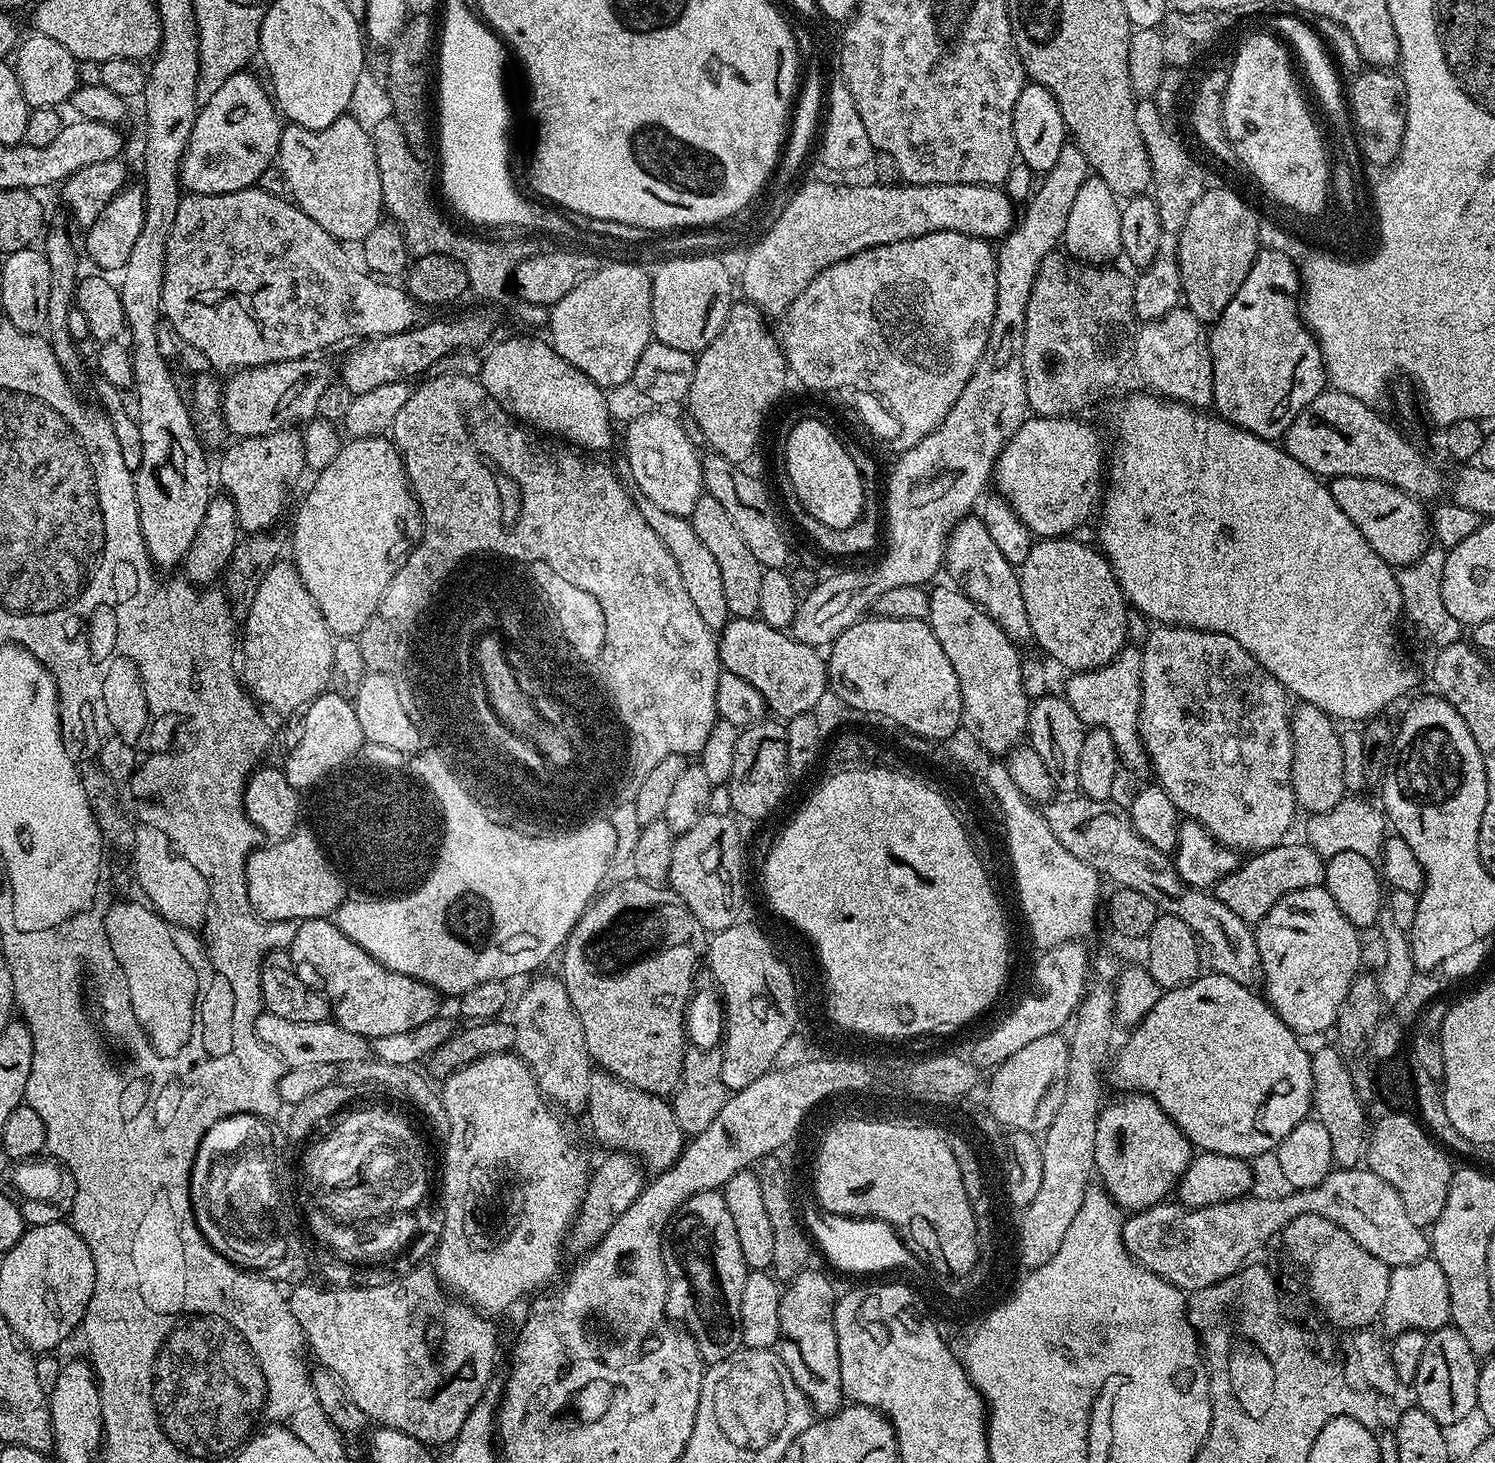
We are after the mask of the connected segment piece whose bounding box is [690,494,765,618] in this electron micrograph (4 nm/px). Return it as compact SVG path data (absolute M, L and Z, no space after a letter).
M702 494L698 498L698 506L694 506L690 517L694 526L694 534L706 542L710 554L718 561L718 571L722 573L722 586L726 590L726 606L729 617L732 618L756 618L760 614L760 596L762 591L762 574L764 568L754 558L750 546L742 542L742 534L738 534L738 526L726 514L722 502L718 498Z

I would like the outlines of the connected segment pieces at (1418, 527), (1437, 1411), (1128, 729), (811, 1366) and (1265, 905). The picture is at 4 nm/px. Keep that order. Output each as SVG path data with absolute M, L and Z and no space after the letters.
M1338 477L1331 481L1330 487L1334 502L1342 506L1342 514L1358 526L1374 554L1386 563L1393 566L1412 564L1429 548L1433 539L1429 509L1409 492L1368 477Z
M1445 1326L1436 1332L1430 1332L1422 1362L1418 1362L1418 1374L1414 1381L1415 1403L1441 1426L1460 1424L1471 1412L1477 1411L1479 1373L1478 1357L1474 1350L1470 1350L1466 1338L1462 1338L1457 1328Z
M1125 646L1109 664L1101 668L1088 668L1085 672L1072 672L1065 682L1062 695L1070 702L1070 710L1086 726L1099 726L1114 738L1120 767L1136 776L1149 775L1148 752L1140 740L1140 679L1142 678L1143 651L1139 647Z
M805 1270L793 1280L787 1281L780 1294L778 1322L780 1338L778 1351L790 1378L794 1378L802 1394L812 1403L817 1417L833 1416L845 1407L846 1397L842 1390L842 1374L838 1362L838 1338L834 1330L832 1312L836 1309L838 1292L820 1272Z
M1281 842L1265 852L1249 855L1240 867L1216 883L1214 895L1250 926L1255 926L1270 910L1270 906L1274 906L1274 902L1278 902L1286 894L1323 885L1326 863L1323 856L1318 855L1307 842L1288 843Z

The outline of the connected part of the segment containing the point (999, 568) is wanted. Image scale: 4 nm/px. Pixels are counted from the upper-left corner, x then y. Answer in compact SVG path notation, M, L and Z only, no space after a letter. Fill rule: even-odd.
M969 514L952 528L952 533L948 536L944 547L943 567L946 572L948 568L949 577L947 576L947 579L961 592L966 593L1011 638L1013 644L1023 646L1024 643L1032 640L1030 618L1026 618L1026 602L1022 602L1022 586L1017 569L1009 560L1002 558L1002 550L998 550L998 546L994 546L994 538L990 538L979 515Z

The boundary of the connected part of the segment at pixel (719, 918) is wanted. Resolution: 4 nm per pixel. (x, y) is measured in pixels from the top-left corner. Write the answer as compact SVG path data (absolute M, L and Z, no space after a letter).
M706 815L699 822L692 827L691 830L679 833L675 837L672 846L672 857L670 858L670 874L668 875L667 883L670 885L672 891L682 898L684 905L690 910L690 914L694 914L694 918L700 923L701 929L705 933L715 934L726 930L731 924L737 923L741 919L740 911L744 908L744 885L746 885L746 879L743 876L743 850L741 848L741 829L738 827L737 821L729 816L711 816Z

